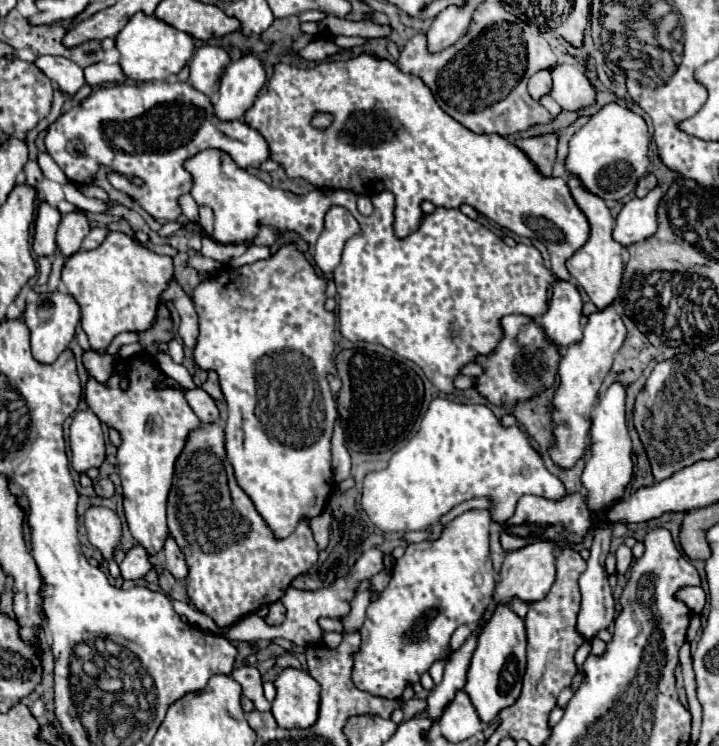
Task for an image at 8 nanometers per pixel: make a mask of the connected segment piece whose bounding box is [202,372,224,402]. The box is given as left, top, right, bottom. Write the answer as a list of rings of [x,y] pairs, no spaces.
[[[208,372],[208,380],[202,384],[202,390],[208,392],[208,394],[210,394],[214,400],[218,400],[218,402],[224,400],[224,396],[222,396],[222,392],[220,392],[220,386],[218,386],[218,376],[216,376],[214,372]]]

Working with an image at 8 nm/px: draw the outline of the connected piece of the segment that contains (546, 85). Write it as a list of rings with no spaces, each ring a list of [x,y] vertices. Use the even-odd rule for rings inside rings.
[[[538,70],[538,72],[532,74],[530,80],[528,80],[528,90],[530,90],[530,94],[534,96],[534,100],[538,100],[540,96],[548,94],[548,92],[550,92],[550,86],[552,86],[550,70]]]

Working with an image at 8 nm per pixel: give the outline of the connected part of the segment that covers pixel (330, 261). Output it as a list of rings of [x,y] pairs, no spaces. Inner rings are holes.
[[[332,206],[326,212],[324,230],[318,242],[314,244],[314,260],[324,274],[332,272],[340,264],[340,256],[346,240],[356,234],[358,234],[358,222],[346,208]]]

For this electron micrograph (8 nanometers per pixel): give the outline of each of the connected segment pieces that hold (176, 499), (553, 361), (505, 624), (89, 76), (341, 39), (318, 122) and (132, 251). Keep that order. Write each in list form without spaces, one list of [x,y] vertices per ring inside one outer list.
[[[222,422],[202,424],[198,432],[190,434],[168,496],[168,530],[186,556],[190,570],[186,584],[192,604],[218,626],[230,626],[244,614],[280,600],[292,580],[308,574],[318,560],[318,546],[306,516],[288,538],[276,538],[250,496],[238,486],[224,450]]]
[[[504,316],[500,318],[500,330],[502,338],[496,350],[476,358],[476,364],[480,364],[484,372],[474,378],[474,388],[496,406],[514,406],[542,394],[554,384],[560,364],[560,346],[548,340],[542,326],[530,316]]]
[[[504,602],[496,604],[490,618],[478,624],[478,640],[466,674],[464,692],[470,696],[482,722],[492,722],[502,708],[514,704],[520,696],[526,668],[526,628],[524,620]]]
[[[94,64],[94,66],[88,66],[84,70],[84,76],[86,76],[86,82],[92,84],[92,86],[104,86],[104,84],[116,84],[116,82],[124,82],[126,80],[126,74],[122,72],[122,68],[118,64]]]
[[[335,36],[334,41],[338,46],[344,49],[356,48],[356,46],[364,46],[368,40],[362,40],[362,37],[347,37],[347,36]]]
[[[316,112],[312,116],[312,126],[316,130],[326,130],[326,128],[330,128],[330,124],[332,124],[332,114],[328,114],[328,112]]]
[[[108,232],[98,248],[72,254],[62,268],[62,282],[82,308],[80,322],[94,350],[104,350],[122,332],[148,330],[156,316],[158,296],[172,276],[170,256],[160,256],[140,246],[124,232]]]

